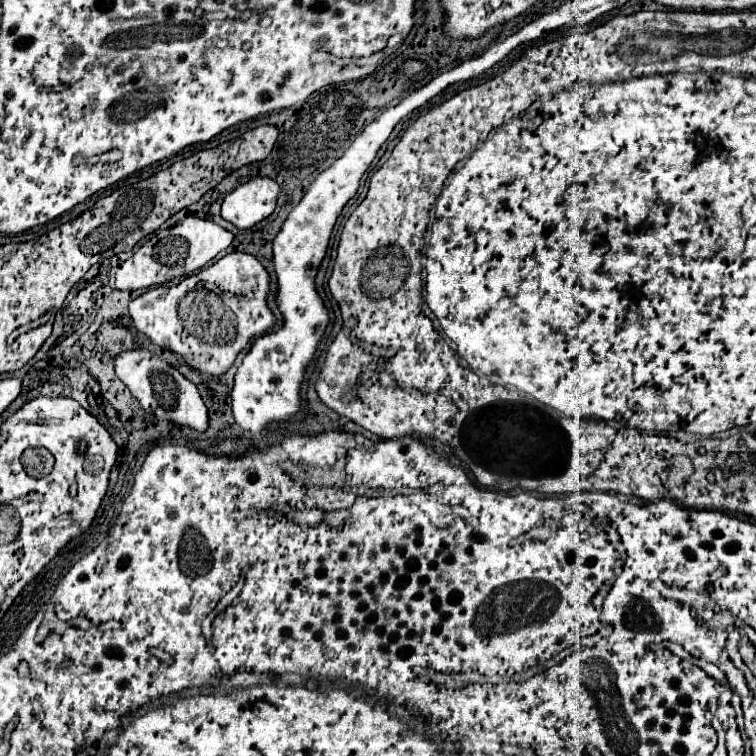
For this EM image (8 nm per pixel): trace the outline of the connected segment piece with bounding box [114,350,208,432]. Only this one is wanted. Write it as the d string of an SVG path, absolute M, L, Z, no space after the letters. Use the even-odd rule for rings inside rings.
M128 350L122 352L114 362L118 378L128 386L132 396L140 402L140 406L154 414L160 420L174 422L178 426L186 426L196 432L208 430L208 410L200 398L198 388L186 380L174 366L164 362L162 358L146 352L146 350Z

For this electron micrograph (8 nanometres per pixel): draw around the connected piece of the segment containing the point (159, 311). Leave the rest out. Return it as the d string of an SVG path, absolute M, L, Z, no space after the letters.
M230 252L178 286L150 288L128 308L136 330L156 346L178 354L180 362L200 374L222 378L250 340L274 330L276 316L268 306L268 292L268 270L252 254Z

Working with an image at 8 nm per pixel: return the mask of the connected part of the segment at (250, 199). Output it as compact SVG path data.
M252 178L232 190L222 202L222 218L240 230L268 218L276 208L280 186L272 178Z

